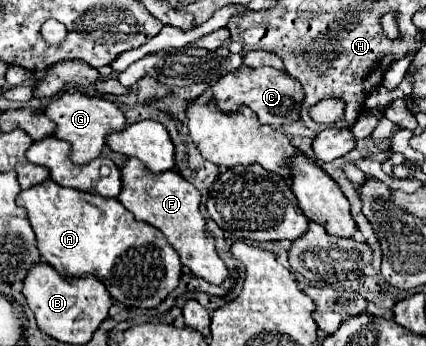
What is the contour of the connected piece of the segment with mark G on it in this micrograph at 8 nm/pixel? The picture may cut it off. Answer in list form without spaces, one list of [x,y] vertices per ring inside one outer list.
[[[68,89],[64,91],[58,99],[54,99],[44,113],[56,123],[56,137],[64,139],[72,145],[72,153],[70,159],[72,163],[88,163],[92,159],[96,159],[104,147],[104,137],[110,131],[122,131],[126,127],[126,119],[124,113],[110,101],[102,99],[102,97],[88,97],[78,89]]]

